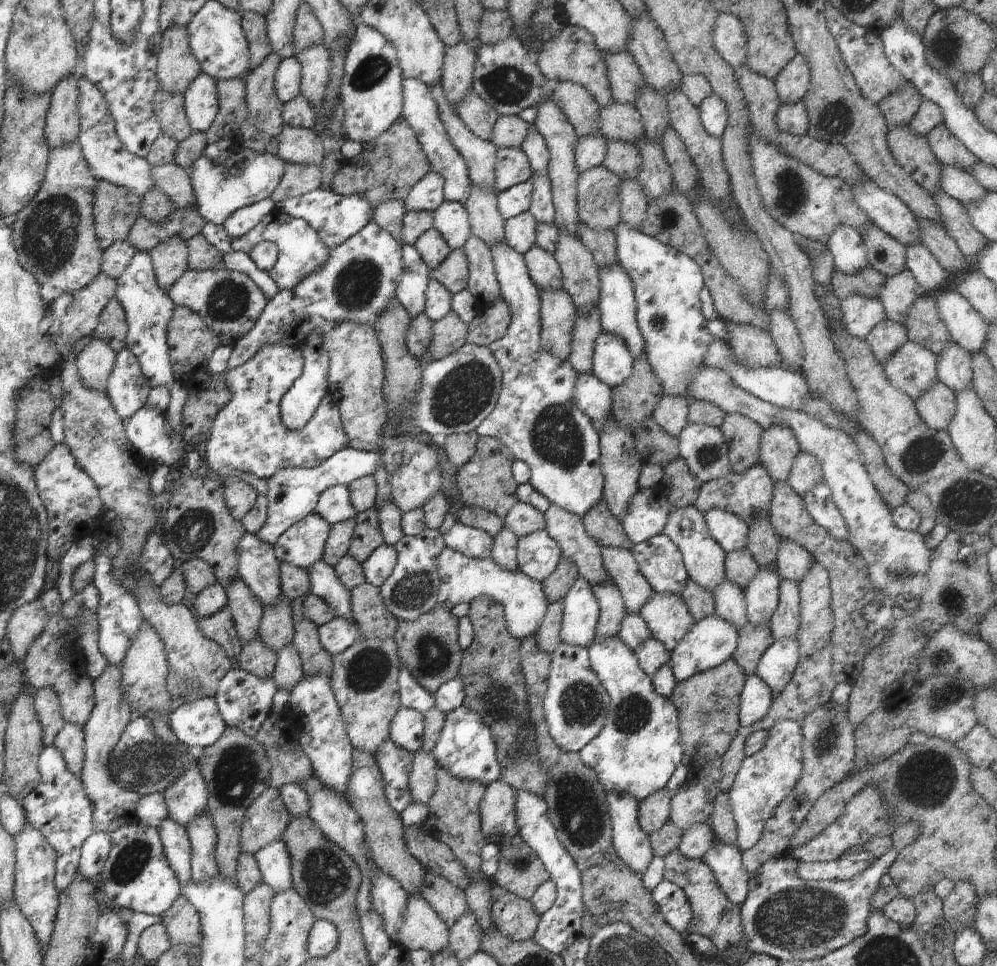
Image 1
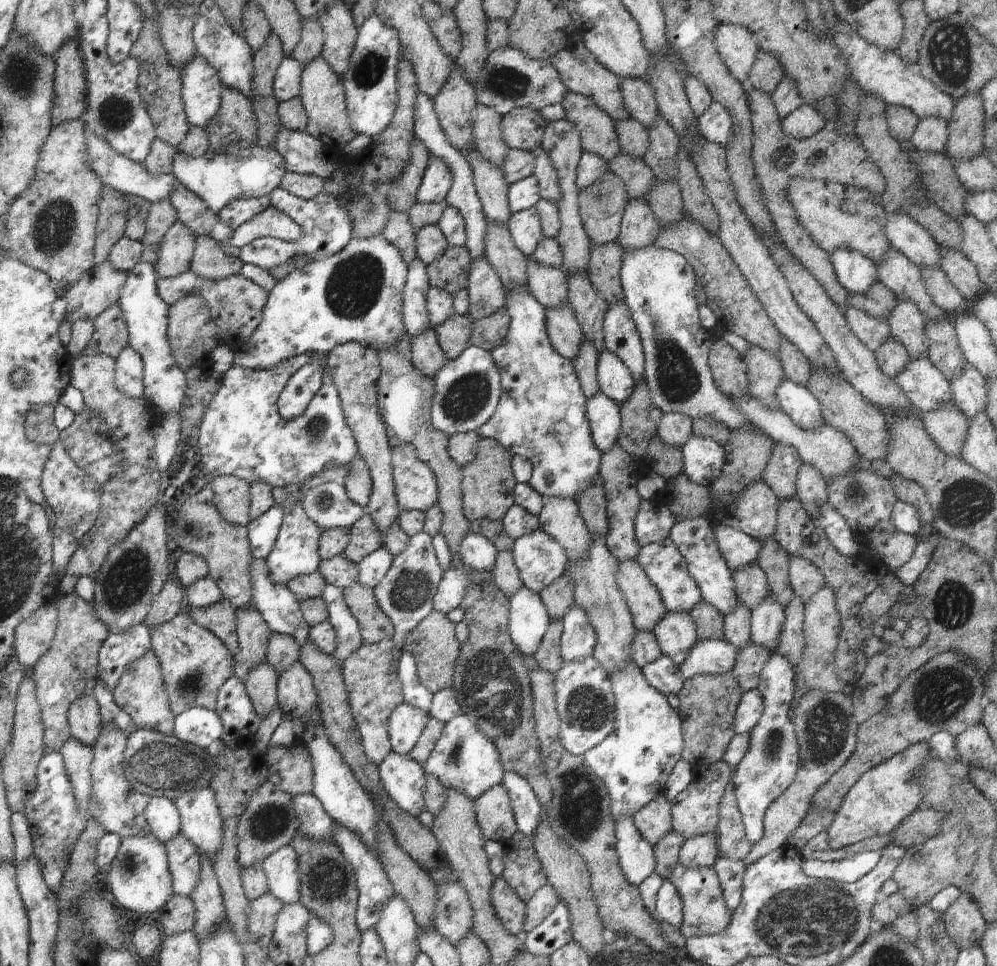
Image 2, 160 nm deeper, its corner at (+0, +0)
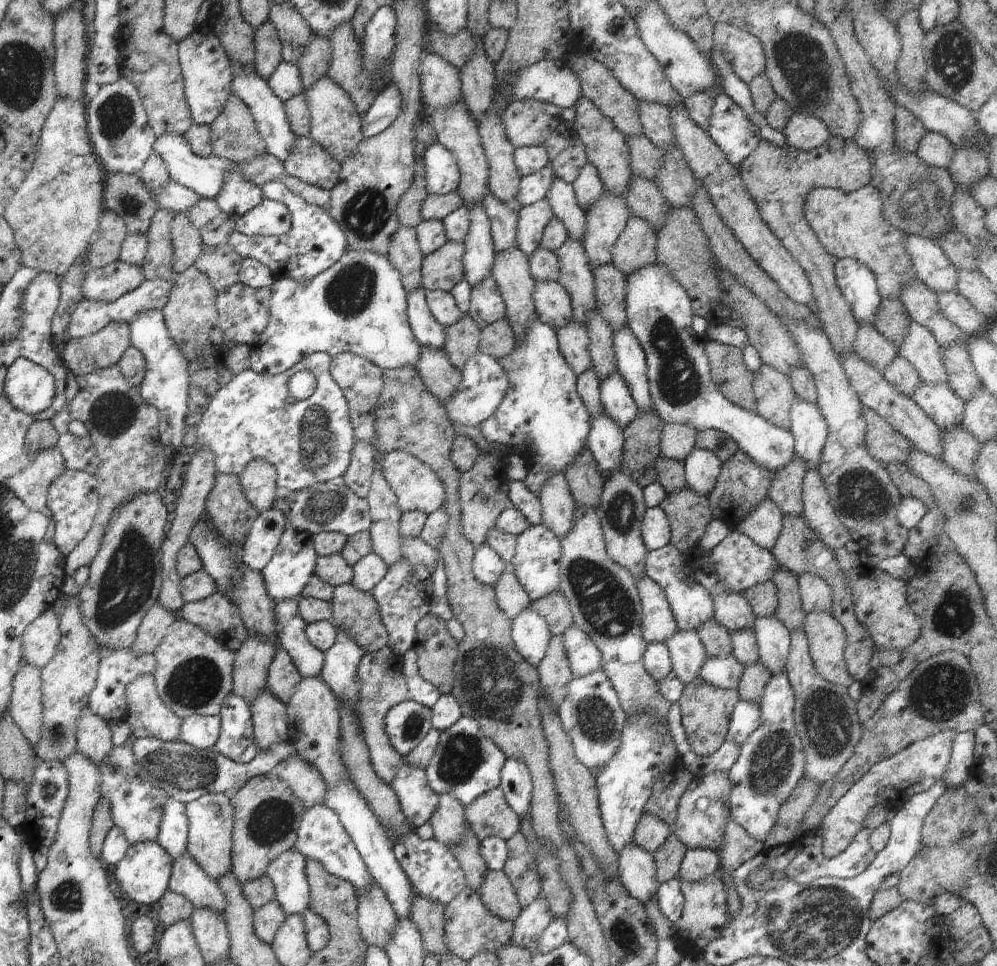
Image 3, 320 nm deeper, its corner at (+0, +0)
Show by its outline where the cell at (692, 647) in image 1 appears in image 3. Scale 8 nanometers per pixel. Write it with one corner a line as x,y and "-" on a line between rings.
733,656
709,657
700,669
699,677
714,688
737,690
744,667

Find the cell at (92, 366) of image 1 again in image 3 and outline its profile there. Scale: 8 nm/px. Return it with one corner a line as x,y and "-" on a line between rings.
117,364
77,376
76,382
79,384
79,390
69,402
69,413
72,419
82,421
88,428
89,439
92,441
93,449
100,460
93,474
93,477
98,481
99,509
94,517
92,528
82,539
82,543
76,545
76,548
68,556
65,556
65,574
68,576
73,576
78,567
89,566
94,560
109,518
113,516
118,505
131,501
131,498
138,493
158,492
157,488
165,481
162,472
166,466
164,446
160,442
157,429
159,410
154,405
145,402
139,388
137,389
126,380

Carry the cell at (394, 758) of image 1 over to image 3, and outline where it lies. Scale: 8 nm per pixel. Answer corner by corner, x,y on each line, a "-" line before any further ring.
405,762
390,786
395,790
408,826
416,830
429,822
438,806
439,794
430,788
424,769

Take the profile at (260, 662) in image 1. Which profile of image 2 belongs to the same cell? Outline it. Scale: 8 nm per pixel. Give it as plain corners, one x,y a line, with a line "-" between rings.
268,662
254,667
248,674
244,686
253,702
254,710
266,718
277,706
277,680
273,666

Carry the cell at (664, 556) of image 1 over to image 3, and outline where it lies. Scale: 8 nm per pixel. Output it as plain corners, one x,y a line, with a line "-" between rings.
672,545
651,550
646,555
646,576
657,582
664,590
670,610
682,631
696,631
698,627
715,616
714,601
711,594
695,579
695,571
682,554

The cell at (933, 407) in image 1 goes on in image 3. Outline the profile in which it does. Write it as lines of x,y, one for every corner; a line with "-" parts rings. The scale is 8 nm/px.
962,424
942,432
942,460
958,474
969,479
975,477
975,462
980,454
981,444

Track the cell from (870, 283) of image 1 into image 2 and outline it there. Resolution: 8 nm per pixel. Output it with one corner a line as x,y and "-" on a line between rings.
877,280
868,291
847,298
848,306
854,306
877,319
889,320
891,310
896,306
897,296
884,284

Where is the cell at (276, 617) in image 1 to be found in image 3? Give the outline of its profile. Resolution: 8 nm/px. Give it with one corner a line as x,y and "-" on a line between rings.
278,646
269,668
266,690
287,706
301,679
301,674
290,655
282,646

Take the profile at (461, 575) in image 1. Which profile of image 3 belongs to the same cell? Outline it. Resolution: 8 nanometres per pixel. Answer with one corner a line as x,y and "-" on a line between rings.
528,607
512,621
511,637
522,658
537,667
546,654
552,634
546,619

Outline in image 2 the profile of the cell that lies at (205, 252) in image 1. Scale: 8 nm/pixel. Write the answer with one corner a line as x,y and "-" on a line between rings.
208,235
197,237
190,263
194,274
217,281
240,275
242,265
242,259
225,254
217,240

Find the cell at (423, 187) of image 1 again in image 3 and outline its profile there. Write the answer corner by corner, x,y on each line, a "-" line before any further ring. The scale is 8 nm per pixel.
432,143
423,154
426,190
443,195
456,191
461,179
457,158
440,143

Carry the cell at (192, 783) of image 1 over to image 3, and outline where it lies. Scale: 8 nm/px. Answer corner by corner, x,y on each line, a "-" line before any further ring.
212,793
201,796
185,804
185,813
189,820
188,854
210,878
217,881
231,871
234,807
230,795

